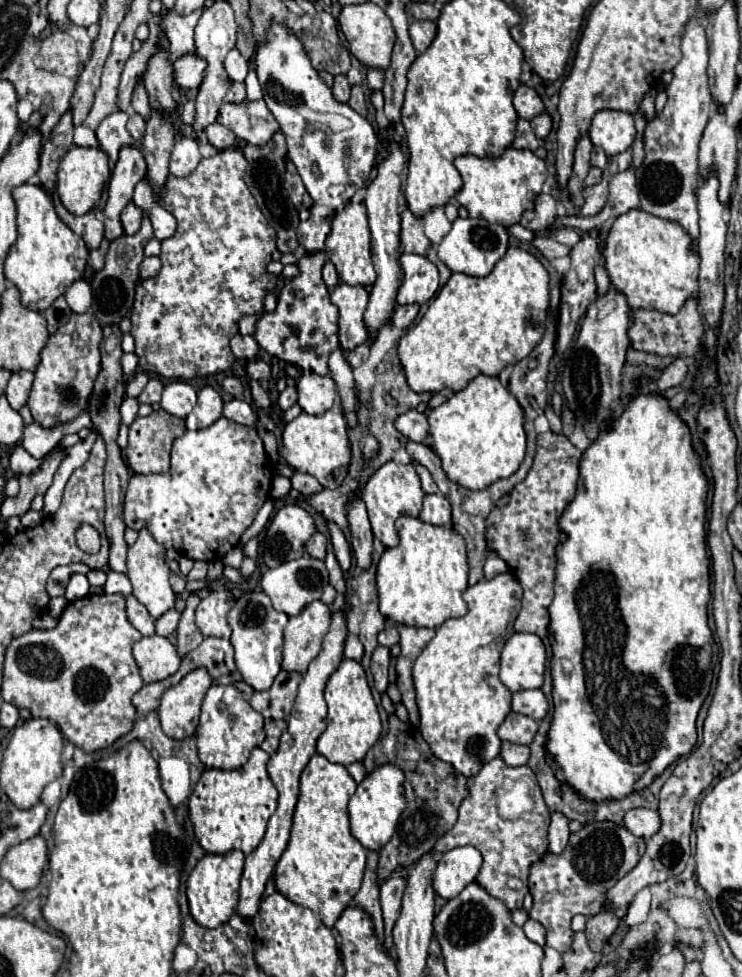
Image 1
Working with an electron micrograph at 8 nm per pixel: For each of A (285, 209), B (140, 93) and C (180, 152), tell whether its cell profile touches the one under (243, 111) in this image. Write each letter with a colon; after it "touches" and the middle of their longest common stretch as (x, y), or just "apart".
A: touches (261, 146)
B: apart
C: apart

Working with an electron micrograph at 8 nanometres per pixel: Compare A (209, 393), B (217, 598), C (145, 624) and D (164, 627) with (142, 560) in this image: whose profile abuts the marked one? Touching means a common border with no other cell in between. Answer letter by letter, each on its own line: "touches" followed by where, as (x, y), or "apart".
A: apart
B: apart
C: touches (143, 605)
D: touches (164, 613)

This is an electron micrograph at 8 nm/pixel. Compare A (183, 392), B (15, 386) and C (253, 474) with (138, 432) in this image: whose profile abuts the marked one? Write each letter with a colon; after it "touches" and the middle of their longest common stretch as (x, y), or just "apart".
A: touches (170, 413)
B: apart
C: touches (170, 459)

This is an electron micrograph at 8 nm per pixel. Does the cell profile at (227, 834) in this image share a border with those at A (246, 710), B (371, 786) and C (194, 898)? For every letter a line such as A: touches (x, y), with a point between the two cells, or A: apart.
A: touches (236, 767)
B: apart
C: touches (226, 851)

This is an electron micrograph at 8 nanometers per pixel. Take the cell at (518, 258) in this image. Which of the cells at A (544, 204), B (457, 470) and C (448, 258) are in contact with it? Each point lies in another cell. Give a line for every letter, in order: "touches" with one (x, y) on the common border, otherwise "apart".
A: apart
B: touches (472, 379)
C: touches (489, 272)

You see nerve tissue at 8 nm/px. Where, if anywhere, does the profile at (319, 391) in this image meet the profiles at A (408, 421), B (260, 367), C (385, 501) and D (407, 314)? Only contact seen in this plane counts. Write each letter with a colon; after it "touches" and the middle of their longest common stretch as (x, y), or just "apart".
A: apart
B: apart
C: apart
D: apart

